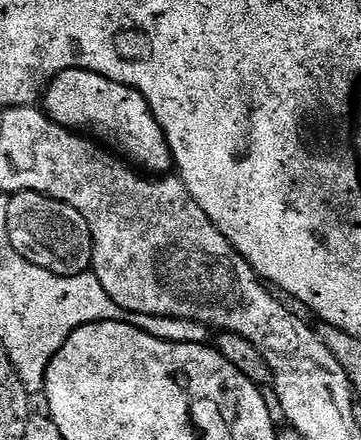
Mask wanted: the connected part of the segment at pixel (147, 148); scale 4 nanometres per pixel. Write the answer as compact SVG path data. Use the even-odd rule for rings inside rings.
M62 70L55 74L45 87L44 102L45 98L44 112L56 124L93 136L99 143L105 144L111 151L121 155L127 163L141 168L147 175L162 176L169 171L166 169L174 166L174 157L170 155L170 148L166 144L166 133L160 128L150 102L144 100L139 90L133 90L132 87L120 84L116 80L108 80L91 70Z

